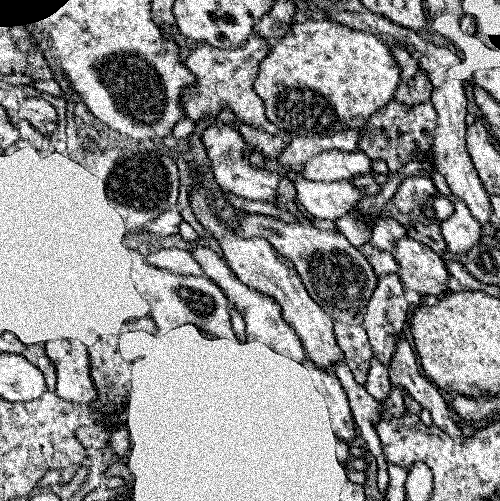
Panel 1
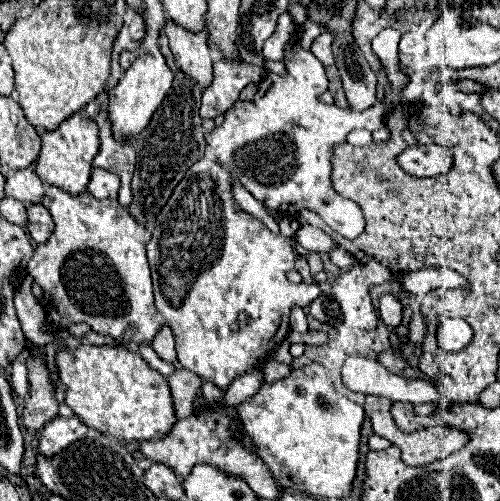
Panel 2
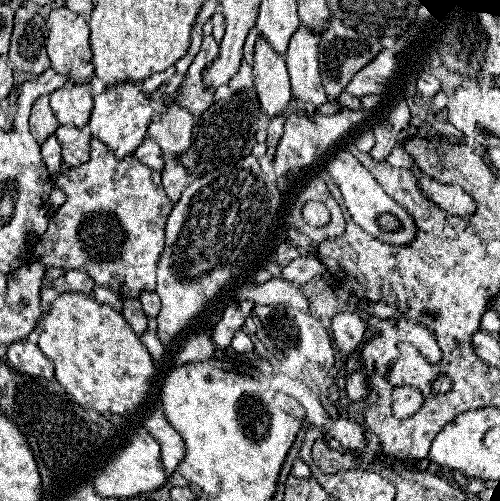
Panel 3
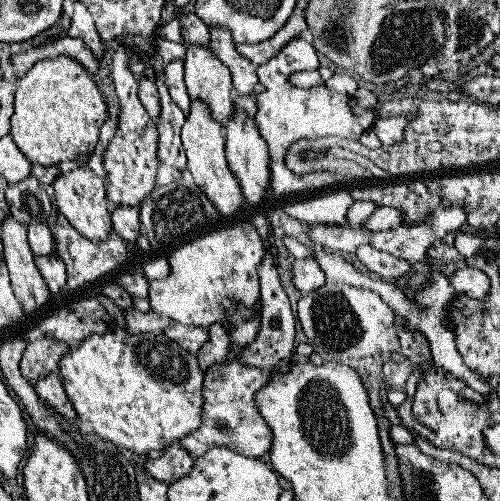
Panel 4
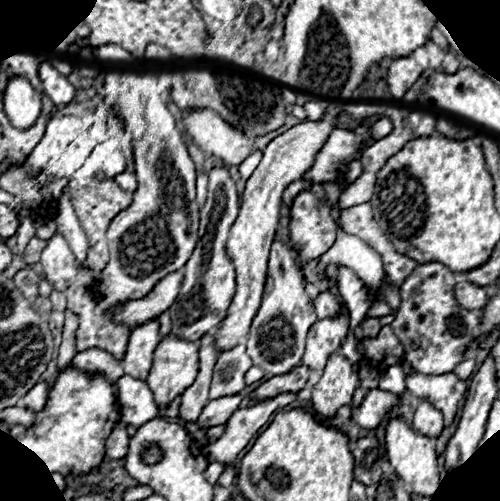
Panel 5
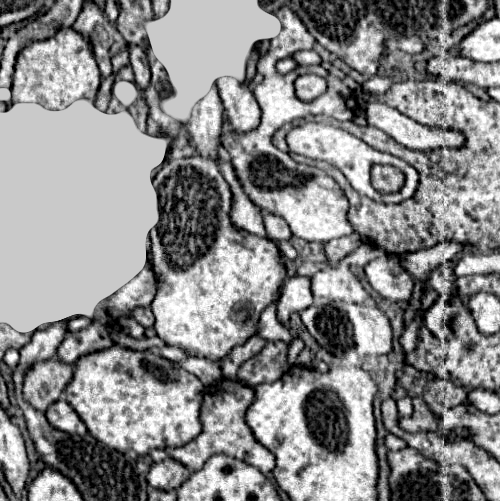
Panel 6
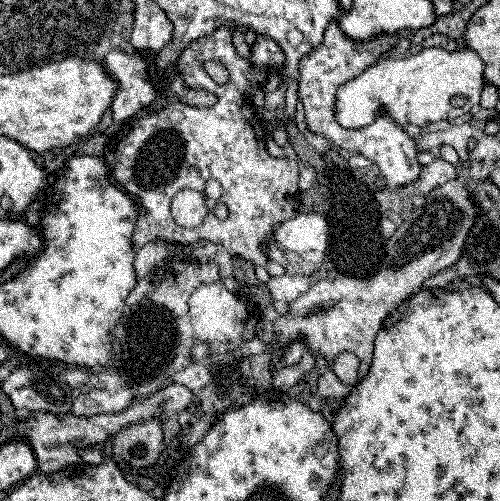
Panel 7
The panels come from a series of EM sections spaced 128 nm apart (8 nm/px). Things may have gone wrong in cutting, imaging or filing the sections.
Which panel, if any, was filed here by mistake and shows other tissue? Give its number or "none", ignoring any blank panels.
7

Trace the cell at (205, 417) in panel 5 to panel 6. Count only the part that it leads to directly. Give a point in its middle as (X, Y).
(138, 56)

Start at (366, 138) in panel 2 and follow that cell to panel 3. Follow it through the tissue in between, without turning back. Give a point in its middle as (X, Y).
(385, 142)

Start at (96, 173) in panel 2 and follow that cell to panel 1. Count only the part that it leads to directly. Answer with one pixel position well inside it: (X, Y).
(383, 262)

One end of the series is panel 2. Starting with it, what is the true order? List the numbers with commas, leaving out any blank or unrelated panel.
2, 3, 6, 4, 1, 5

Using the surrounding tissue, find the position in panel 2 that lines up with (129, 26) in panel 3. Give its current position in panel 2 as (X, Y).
(47, 78)

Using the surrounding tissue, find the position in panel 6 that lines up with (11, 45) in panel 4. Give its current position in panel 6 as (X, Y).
(8, 37)

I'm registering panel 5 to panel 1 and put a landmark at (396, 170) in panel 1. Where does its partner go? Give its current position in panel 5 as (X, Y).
(397, 320)

